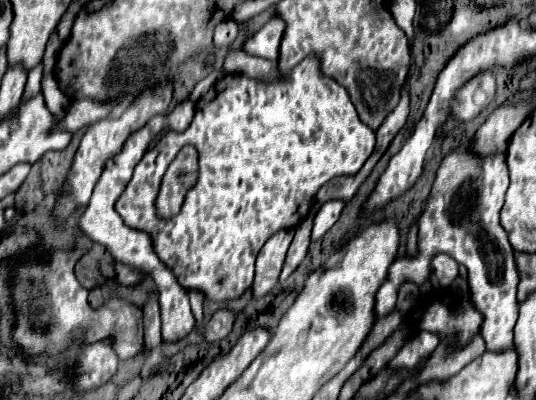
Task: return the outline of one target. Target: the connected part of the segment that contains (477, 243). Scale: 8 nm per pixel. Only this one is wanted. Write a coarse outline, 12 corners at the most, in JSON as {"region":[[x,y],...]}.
{"region":[[460,144],[418,220],[418,254],[396,260],[376,316],[448,254],[468,268],[486,350],[514,346],[520,282],[500,226],[504,154]]}

